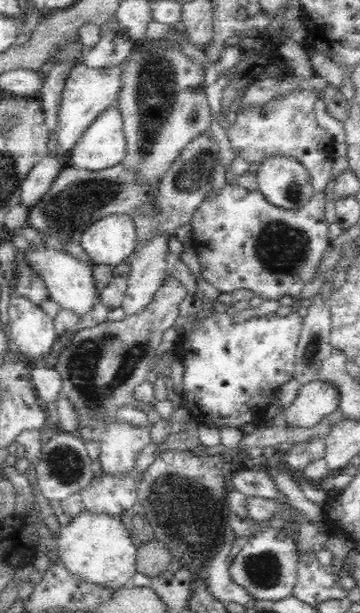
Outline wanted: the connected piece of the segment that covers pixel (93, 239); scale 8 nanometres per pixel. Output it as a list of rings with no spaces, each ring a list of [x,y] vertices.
[[[111,213],[93,221],[79,235],[78,245],[95,264],[117,264],[134,247],[135,231],[130,214]]]

